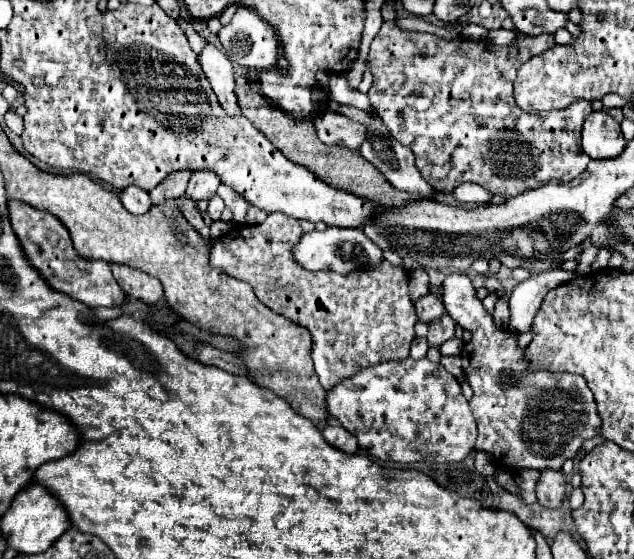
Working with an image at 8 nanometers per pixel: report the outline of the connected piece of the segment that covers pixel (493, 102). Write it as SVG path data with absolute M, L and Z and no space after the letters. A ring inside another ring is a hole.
M383 24L383 28L379 30L379 34L373 38L371 42L371 50L369 50L369 64L371 64L371 74L373 74L373 86L369 88L367 96L371 106L379 112L381 120L385 122L385 126L389 128L391 136L403 144L407 144L413 154L415 154L415 166L419 168L419 174L427 180L429 186L433 186L437 192L453 192L459 184L463 182L475 182L483 188L487 188L491 194L499 194L505 200L523 194L527 190L545 186L545 184L565 184L573 178L577 178L579 174L583 174L585 166L589 164L589 156L581 150L581 126L585 122L585 118L591 114L591 104L581 100L577 104L573 104L567 110L559 110L559 112L547 112L547 116L539 116L539 114L527 114L521 108L517 108L517 104L511 104L509 100L513 100L513 80L517 70L531 58L531 56L539 56L545 50L549 50L551 46L555 46L555 40L551 34L539 34L539 36L523 36L519 34L517 40L511 46L497 46L491 40L467 40L467 38L457 38L457 40L443 40L437 38L433 34L423 34L423 32L407 32L397 28L395 24Z

